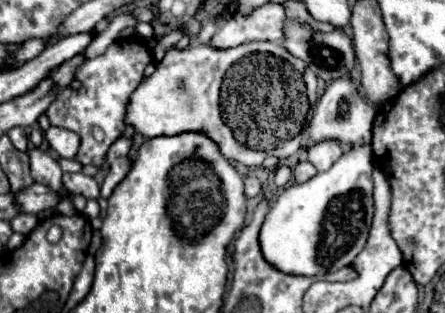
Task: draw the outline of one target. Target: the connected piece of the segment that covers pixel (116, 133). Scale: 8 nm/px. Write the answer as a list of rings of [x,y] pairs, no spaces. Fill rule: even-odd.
[[[136,35],[136,39],[134,37],[120,39],[120,41],[114,41],[106,49],[106,53],[102,53],[94,59],[82,61],[82,65],[76,69],[76,79],[80,81],[78,89],[64,87],[56,93],[56,99],[46,109],[46,117],[48,117],[50,125],[64,127],[64,129],[76,131],[80,135],[82,145],[80,145],[80,153],[78,153],[76,161],[80,161],[82,165],[102,167],[102,163],[106,161],[108,147],[118,137],[124,135],[126,107],[130,103],[132,91],[140,85],[142,73],[148,67],[148,63],[152,63],[152,53],[150,53],[150,49],[146,49],[144,39],[140,39],[138,35]],[[94,127],[104,131],[106,147],[104,147],[104,143],[98,143],[94,139],[94,135],[92,135]]]

